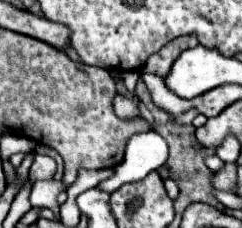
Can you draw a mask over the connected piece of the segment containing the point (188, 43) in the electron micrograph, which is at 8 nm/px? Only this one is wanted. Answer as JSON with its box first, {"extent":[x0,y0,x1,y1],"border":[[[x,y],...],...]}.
{"extent":[158,35,198,77],"border":[[[186,35],[186,37],[178,37],[174,41],[170,41],[168,45],[164,45],[158,51],[158,77],[166,77],[166,71],[172,67],[174,59],[178,59],[178,55],[186,49],[192,49],[198,45],[196,35]]]}

